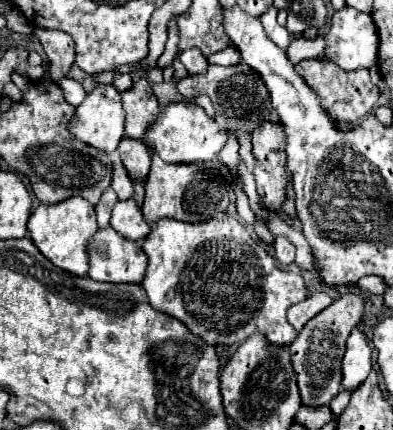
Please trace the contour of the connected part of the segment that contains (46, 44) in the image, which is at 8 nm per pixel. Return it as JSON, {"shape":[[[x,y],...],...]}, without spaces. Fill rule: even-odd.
{"shape":[[[37,28],[35,36],[39,38],[47,60],[49,60],[49,70],[47,74],[59,82],[63,76],[67,76],[69,68],[73,66],[73,58],[75,58],[75,46],[69,34],[57,32],[57,30],[43,30]]]}

